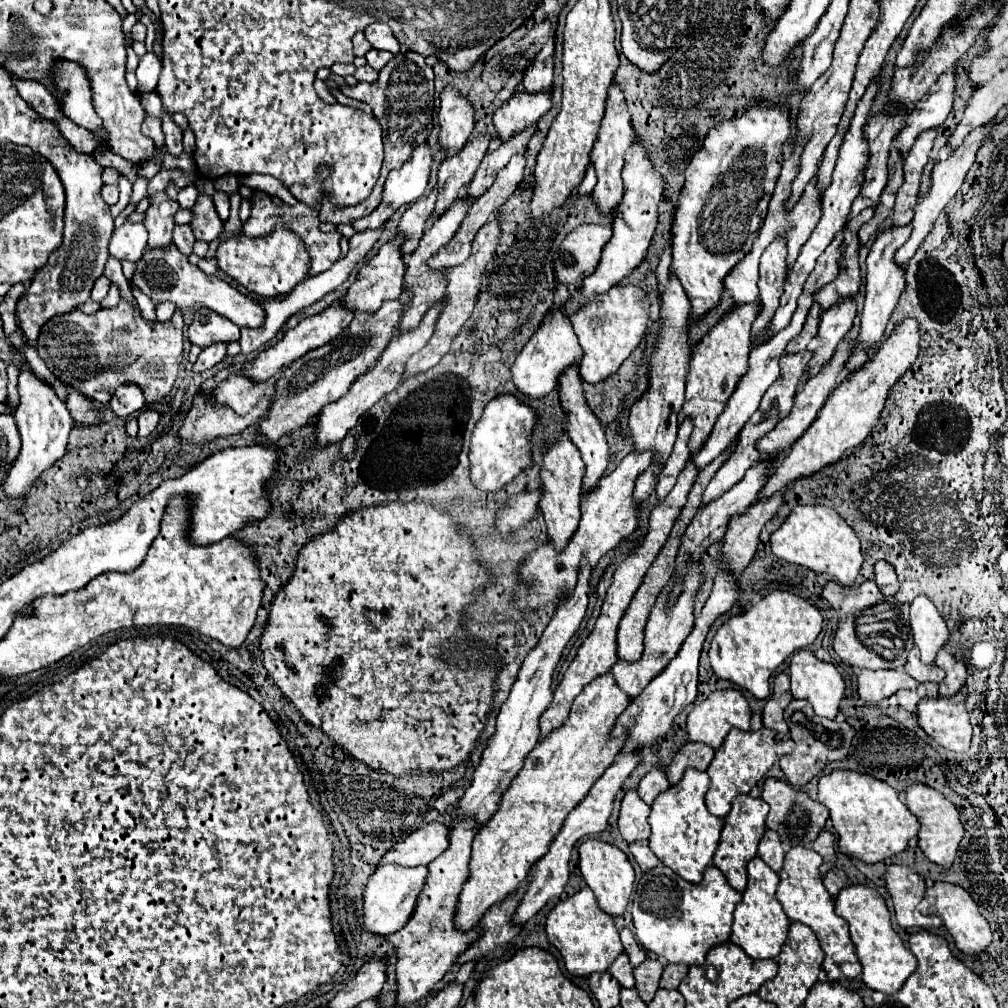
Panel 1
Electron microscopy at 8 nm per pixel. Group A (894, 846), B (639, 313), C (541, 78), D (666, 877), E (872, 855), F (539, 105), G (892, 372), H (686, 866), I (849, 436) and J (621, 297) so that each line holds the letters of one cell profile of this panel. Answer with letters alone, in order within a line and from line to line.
A E
B J
C
D
F
G I
H

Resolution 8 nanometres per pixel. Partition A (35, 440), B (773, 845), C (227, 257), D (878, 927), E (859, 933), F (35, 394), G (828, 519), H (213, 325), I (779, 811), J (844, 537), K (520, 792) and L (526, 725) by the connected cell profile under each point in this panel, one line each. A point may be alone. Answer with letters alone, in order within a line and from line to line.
A F
B
C
D E
G J
H
I
K
L

